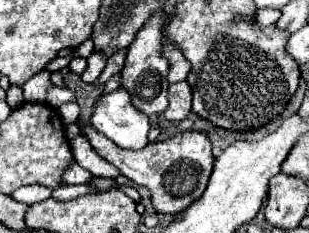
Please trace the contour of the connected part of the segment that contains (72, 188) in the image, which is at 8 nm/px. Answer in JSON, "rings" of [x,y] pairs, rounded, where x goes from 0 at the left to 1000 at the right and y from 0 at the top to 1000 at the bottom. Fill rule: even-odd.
{"rings":[[[298,785],[214,794],[214,803],[194,803],[194,811],[168,820],[168,854],[181,854],[181,863],[233,863],[233,854],[265,845],[265,837],[285,837],[285,828],[317,828],[317,811]]]}

